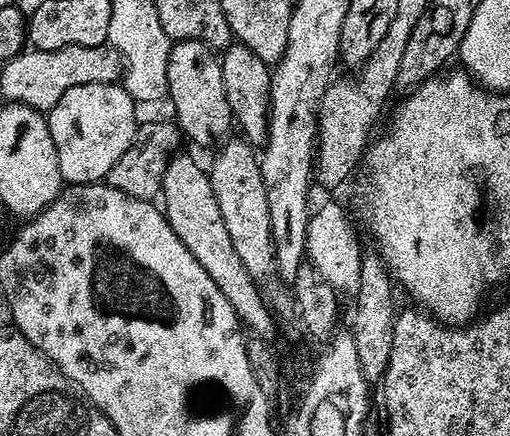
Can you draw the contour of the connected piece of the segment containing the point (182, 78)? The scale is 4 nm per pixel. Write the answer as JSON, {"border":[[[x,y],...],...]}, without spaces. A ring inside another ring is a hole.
{"border":[[[181,40],[171,45],[167,71],[167,96],[175,107],[174,119],[184,137],[195,144],[215,144],[233,128],[229,98],[225,98],[225,82],[221,82],[220,57],[200,40]]]}

